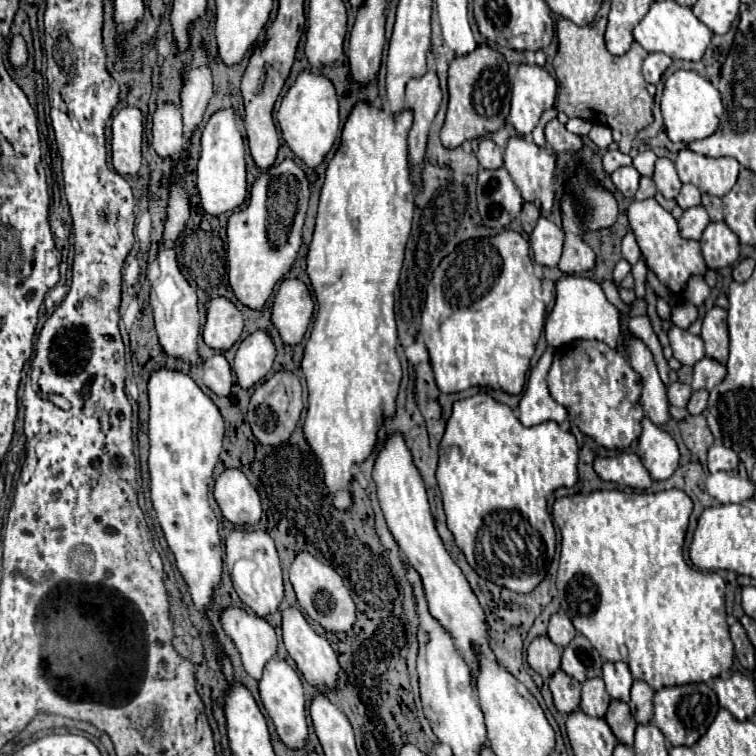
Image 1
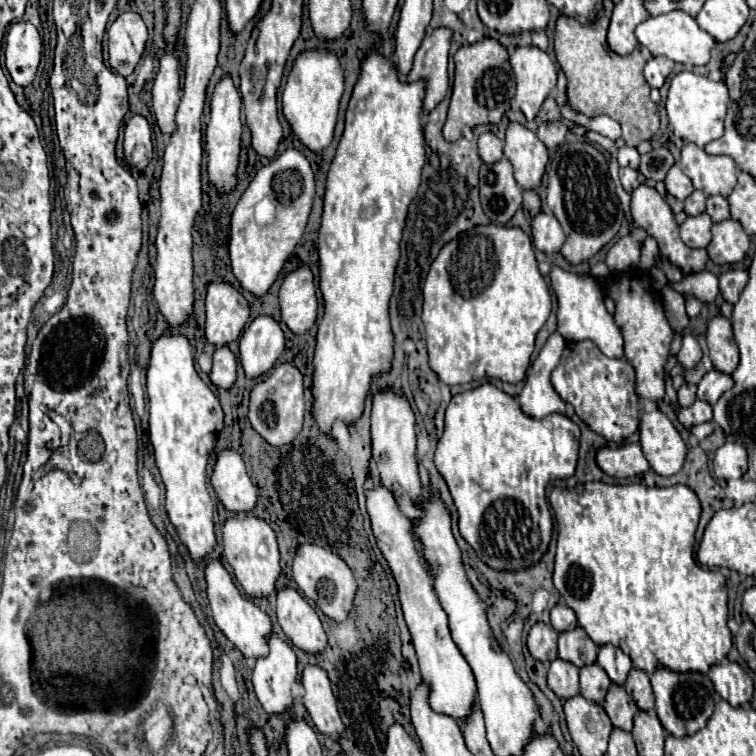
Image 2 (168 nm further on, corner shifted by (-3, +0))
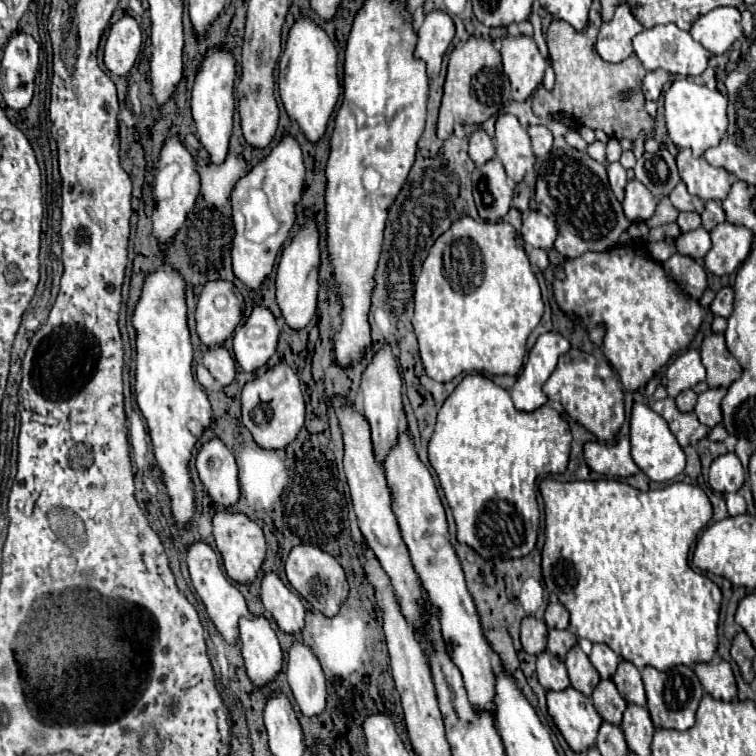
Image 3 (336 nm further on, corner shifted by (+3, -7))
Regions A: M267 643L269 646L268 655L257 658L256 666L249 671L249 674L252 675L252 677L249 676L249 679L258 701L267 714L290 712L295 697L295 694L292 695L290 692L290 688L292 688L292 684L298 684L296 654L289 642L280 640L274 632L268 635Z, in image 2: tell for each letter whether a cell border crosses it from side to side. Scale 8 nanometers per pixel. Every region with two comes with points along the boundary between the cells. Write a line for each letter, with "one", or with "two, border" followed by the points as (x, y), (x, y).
A: one

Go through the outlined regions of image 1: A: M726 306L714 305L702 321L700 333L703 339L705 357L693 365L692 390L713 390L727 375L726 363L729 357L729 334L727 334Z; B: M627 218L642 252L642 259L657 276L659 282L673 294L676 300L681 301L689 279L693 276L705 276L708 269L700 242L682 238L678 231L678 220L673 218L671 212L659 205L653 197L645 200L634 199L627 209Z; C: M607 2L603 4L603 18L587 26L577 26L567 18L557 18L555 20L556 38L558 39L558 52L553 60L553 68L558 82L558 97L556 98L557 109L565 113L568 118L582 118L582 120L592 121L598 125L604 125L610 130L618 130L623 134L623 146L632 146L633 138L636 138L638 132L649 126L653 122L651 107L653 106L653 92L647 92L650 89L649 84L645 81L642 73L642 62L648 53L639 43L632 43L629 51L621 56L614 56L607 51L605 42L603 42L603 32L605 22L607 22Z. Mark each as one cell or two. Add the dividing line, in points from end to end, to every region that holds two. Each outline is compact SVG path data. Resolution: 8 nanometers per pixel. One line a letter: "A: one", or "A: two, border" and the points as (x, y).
A: two, border (705, 355), (715, 359), (725, 365)
B: one
C: one

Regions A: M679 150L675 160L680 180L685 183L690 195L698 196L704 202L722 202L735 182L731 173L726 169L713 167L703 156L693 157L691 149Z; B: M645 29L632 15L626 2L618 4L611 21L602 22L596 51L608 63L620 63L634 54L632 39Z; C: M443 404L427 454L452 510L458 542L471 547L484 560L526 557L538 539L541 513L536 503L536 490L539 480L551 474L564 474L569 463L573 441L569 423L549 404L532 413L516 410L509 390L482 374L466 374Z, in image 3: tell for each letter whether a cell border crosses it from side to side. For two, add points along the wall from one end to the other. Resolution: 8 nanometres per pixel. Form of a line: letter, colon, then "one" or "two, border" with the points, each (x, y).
A: one
B: one
C: one

